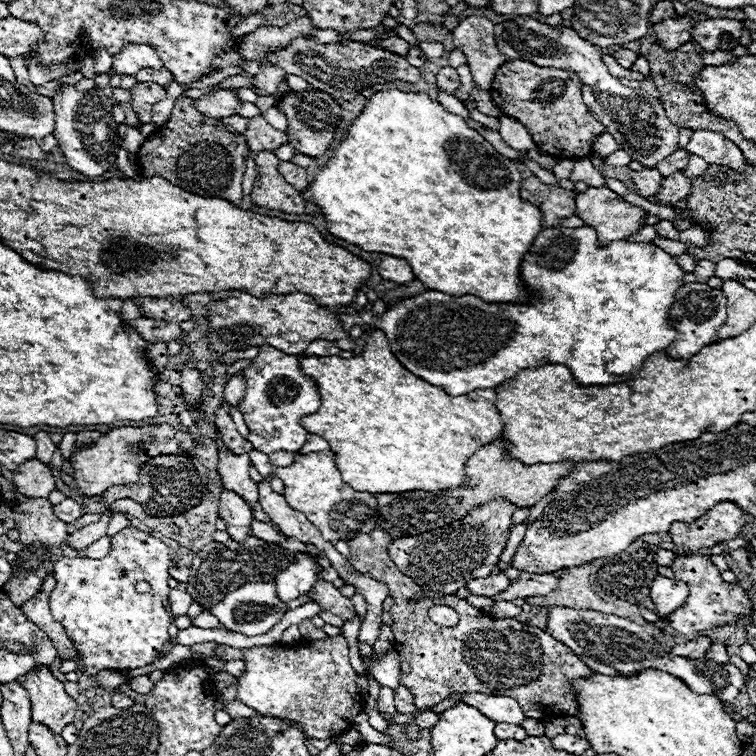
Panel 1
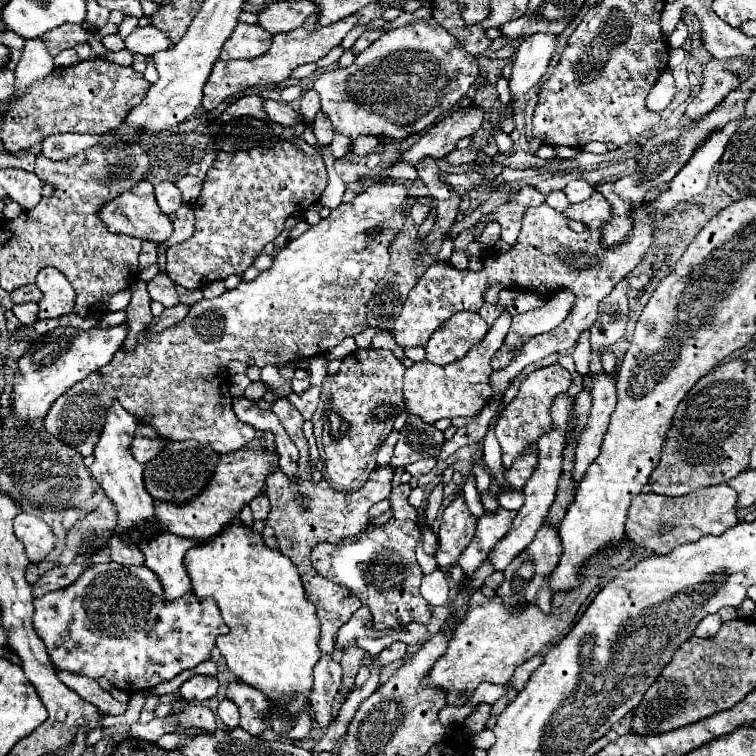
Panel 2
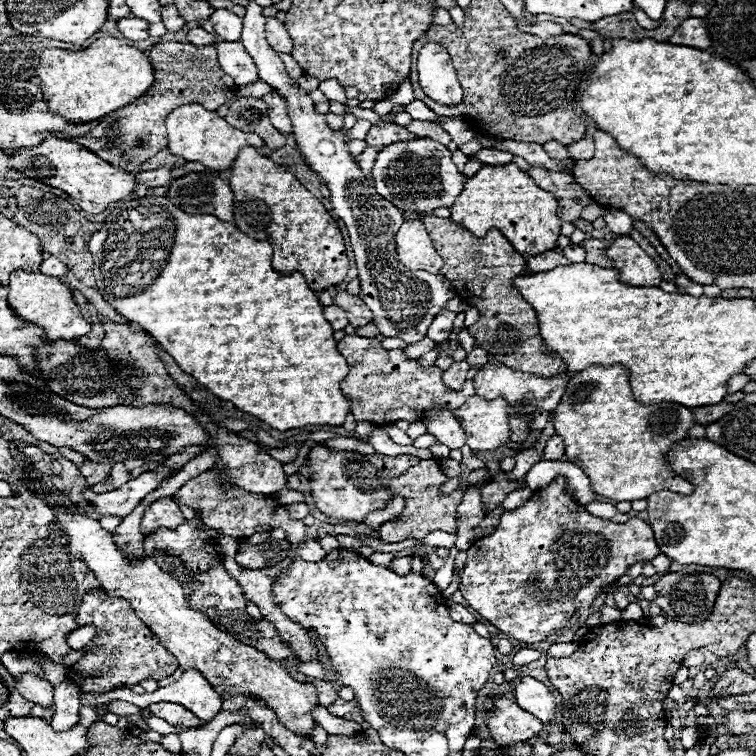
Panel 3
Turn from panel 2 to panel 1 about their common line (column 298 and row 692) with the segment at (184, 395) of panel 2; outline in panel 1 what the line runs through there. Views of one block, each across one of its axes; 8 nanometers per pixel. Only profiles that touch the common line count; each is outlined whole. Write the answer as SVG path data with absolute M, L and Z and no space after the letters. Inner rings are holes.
M342 634L294 646L254 646L242 652L246 670L238 676L236 700L254 708L260 716L296 720L302 724L306 738L324 740L352 728L352 720L362 712L362 694L356 686L348 642Z

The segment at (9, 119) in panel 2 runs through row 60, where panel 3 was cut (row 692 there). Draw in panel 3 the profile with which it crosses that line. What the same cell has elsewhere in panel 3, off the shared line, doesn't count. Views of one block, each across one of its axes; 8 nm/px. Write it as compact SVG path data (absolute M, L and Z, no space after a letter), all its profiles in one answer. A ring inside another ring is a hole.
M100 590L88 592L82 598L76 624L96 628L96 636L82 648L82 658L68 668L68 680L72 680L80 688L80 692L106 694L116 688L142 684L142 680L168 678L178 668L178 660L136 616L130 602L122 598L110 598L106 592Z

